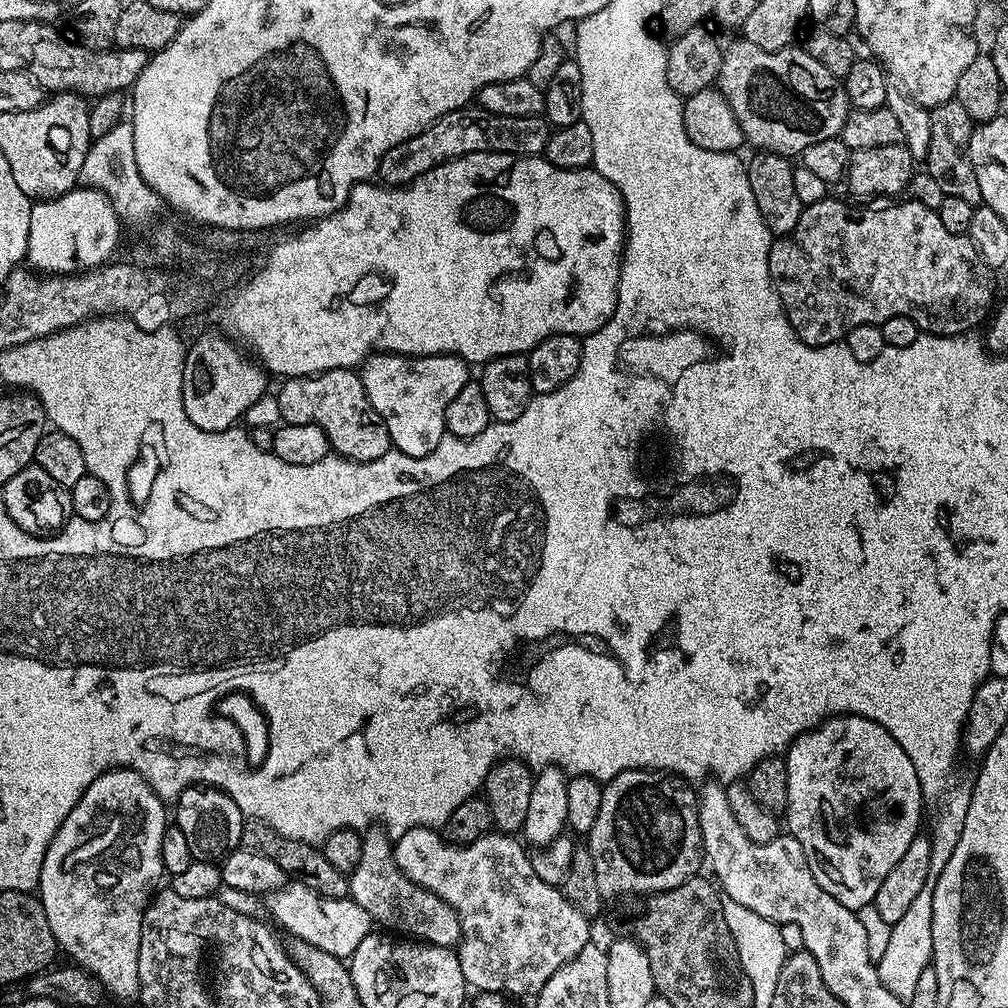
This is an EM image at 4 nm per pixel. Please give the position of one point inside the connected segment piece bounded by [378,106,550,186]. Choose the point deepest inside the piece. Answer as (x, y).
(473, 129)

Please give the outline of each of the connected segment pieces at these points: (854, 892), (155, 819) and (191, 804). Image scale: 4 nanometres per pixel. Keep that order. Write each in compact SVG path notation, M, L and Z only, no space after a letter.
M847 715L833 716L798 736L786 750L784 764L788 775L788 805L782 812L786 832L802 846L818 886L853 910L873 903L878 886L882 886L894 865L902 862L902 854L906 854L910 842L921 831L920 807L925 807L926 801L914 762L878 722Z
M114 768L110 772L103 772L94 782L90 782L86 794L82 794L82 798L78 798L78 802L74 806L74 810L70 810L66 822L62 822L62 826L58 826L58 834L54 834L54 838L46 850L46 858L42 858L42 874L40 875L38 895L42 906L46 910L46 919L50 921L50 930L54 930L57 945L62 949L63 955L65 952L72 959L69 961L73 965L82 967L87 972L93 972L98 978L98 982L102 982L105 993L111 999L113 996L116 1000L135 1001L140 994L138 950L142 942L142 918L144 917L144 909L148 907L154 893L157 891L156 879L165 875L162 866L162 834L166 827L164 808L166 808L165 801L160 800L158 794L154 794L152 787L134 770Z
M193 786L187 788L174 802L176 808L175 827L186 834L186 842L190 846L193 860L209 862L223 861L224 857L240 847L242 826L246 817L223 790L211 786Z

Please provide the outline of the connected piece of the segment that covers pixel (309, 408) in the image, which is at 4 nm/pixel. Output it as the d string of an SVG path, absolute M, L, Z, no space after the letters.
M339 368L329 372L320 372L317 376L293 376L285 379L276 396L276 408L280 411L280 420L286 424L313 424L326 434L329 449L346 460L357 460L359 464L370 462L374 458L382 458L392 448L392 439L386 430L386 422L382 422L382 414L370 406L370 398L366 398L366 390L360 381L359 371L350 368Z

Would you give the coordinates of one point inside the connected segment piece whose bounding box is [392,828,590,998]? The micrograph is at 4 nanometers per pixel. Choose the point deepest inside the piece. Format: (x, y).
(516, 930)

